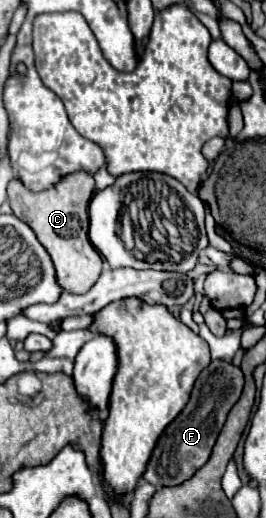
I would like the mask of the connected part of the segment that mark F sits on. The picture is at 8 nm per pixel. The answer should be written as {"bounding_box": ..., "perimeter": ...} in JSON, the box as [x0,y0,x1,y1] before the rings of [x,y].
{"bounding_box":[144,359,244,487],"perimeter":[[[214,359],[198,377],[190,401],[178,413],[178,417],[160,435],[152,457],[146,465],[144,479],[156,487],[172,487],[190,479],[210,457],[212,445],[226,421],[228,411],[238,401],[244,387],[244,375],[234,363]]]}

